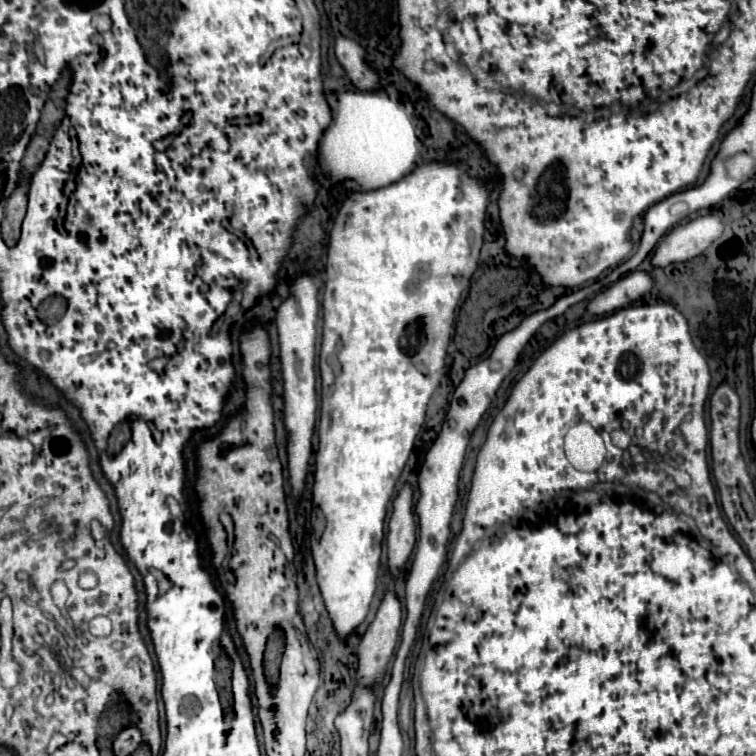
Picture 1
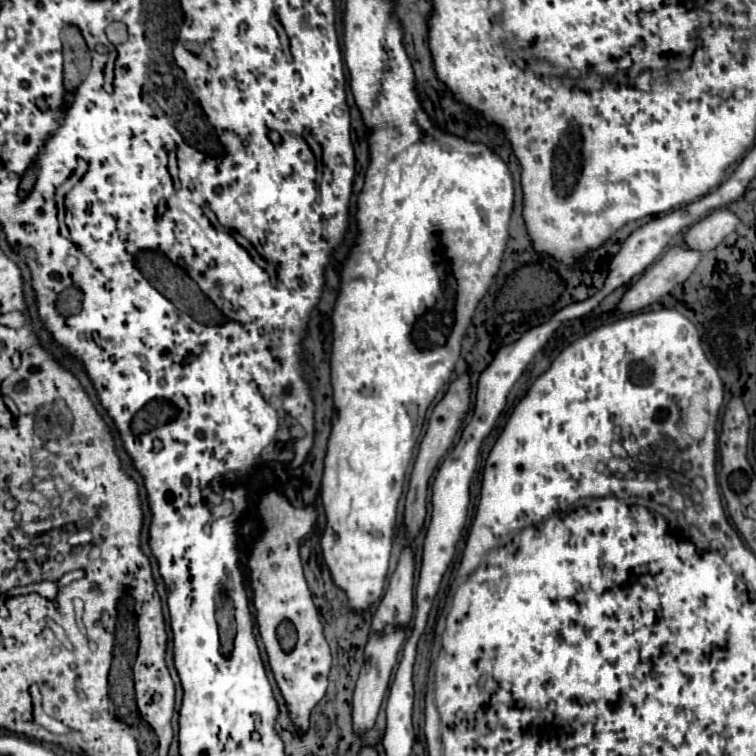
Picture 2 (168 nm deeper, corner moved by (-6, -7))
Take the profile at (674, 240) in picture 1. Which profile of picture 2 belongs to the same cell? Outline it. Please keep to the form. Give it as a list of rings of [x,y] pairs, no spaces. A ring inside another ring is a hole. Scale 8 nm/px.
[[[716,209],[708,217],[704,217],[700,223],[692,225],[686,231],[684,243],[692,249],[698,249],[698,251],[710,251],[718,243],[722,243],[722,239],[726,235],[730,235],[738,223],[740,223],[740,219],[734,211]]]

